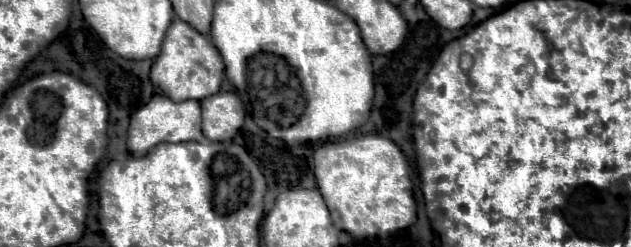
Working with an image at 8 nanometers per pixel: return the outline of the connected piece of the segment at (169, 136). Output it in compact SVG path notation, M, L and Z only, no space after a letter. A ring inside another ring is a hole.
M154 95L144 107L132 113L128 127L128 149L134 157L146 155L156 143L180 143L180 141L202 141L200 131L200 103L198 101L170 101L166 95Z

